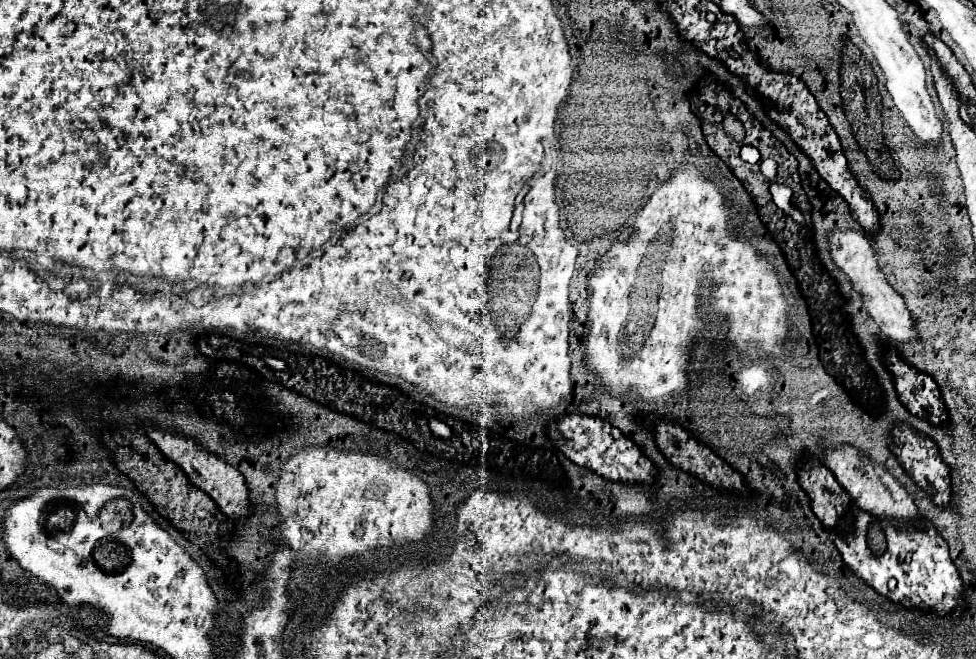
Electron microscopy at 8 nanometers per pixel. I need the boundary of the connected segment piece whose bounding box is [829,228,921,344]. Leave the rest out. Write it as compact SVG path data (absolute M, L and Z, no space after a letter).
M835 228L829 236L829 242L831 242L831 258L851 278L855 290L865 298L865 306L867 306L869 314L875 318L875 322L879 324L883 336L893 338L899 344L921 342L917 326L915 326L915 318L909 312L909 308L905 306L901 294L897 294L887 284L885 276L877 270L877 258L875 258L875 252L873 252L867 236L863 232L857 232L857 230L839 230L839 228Z

